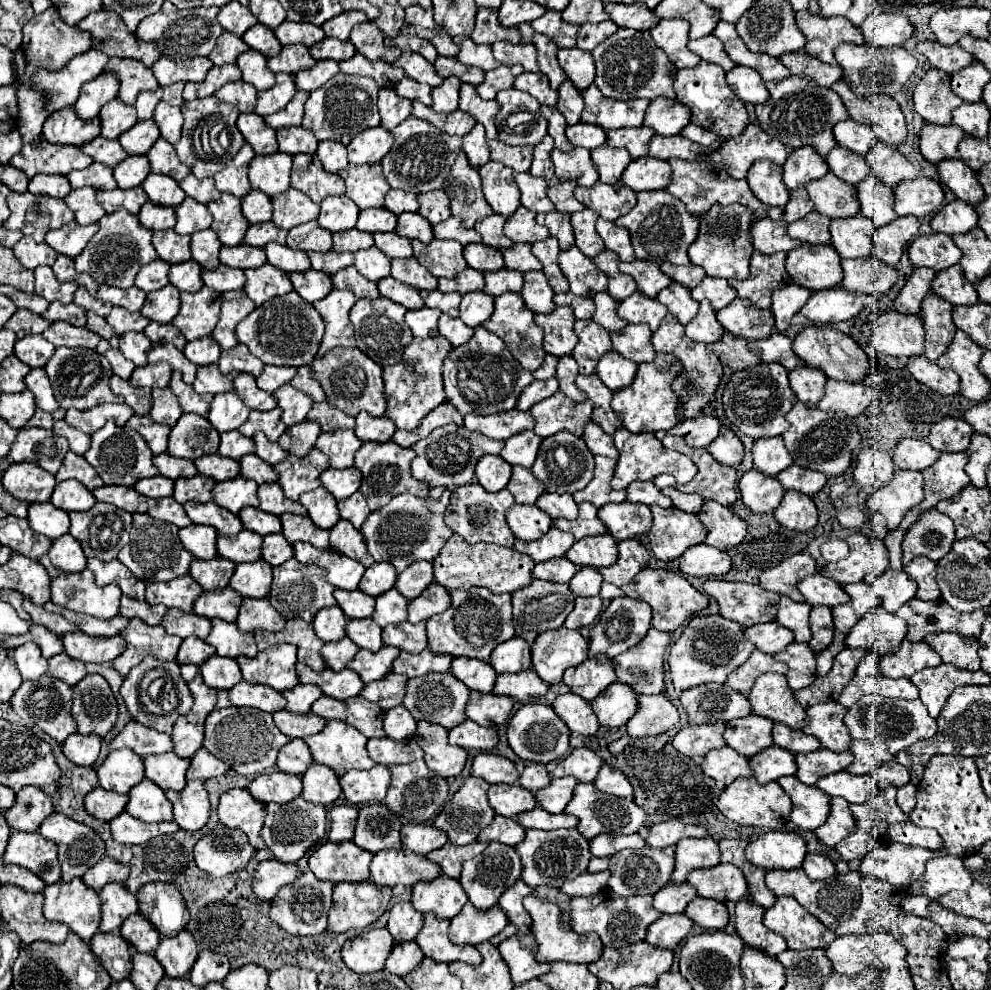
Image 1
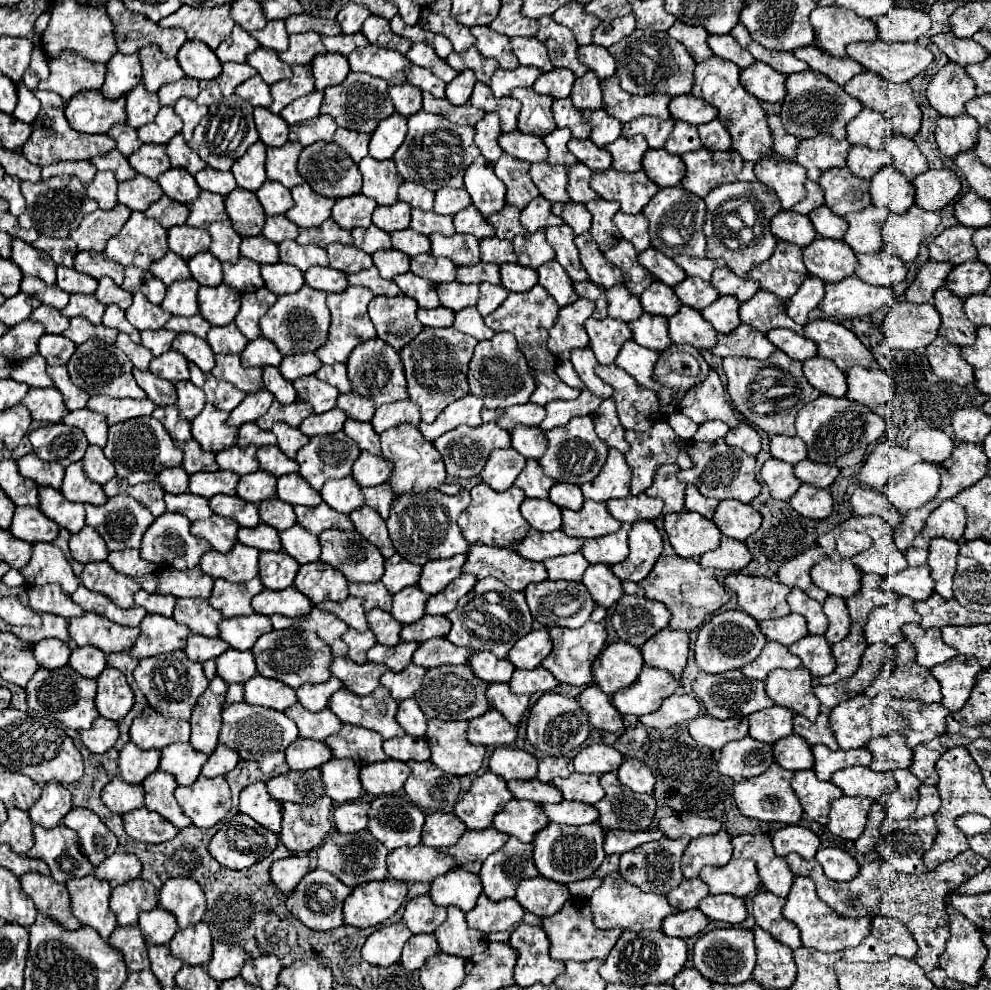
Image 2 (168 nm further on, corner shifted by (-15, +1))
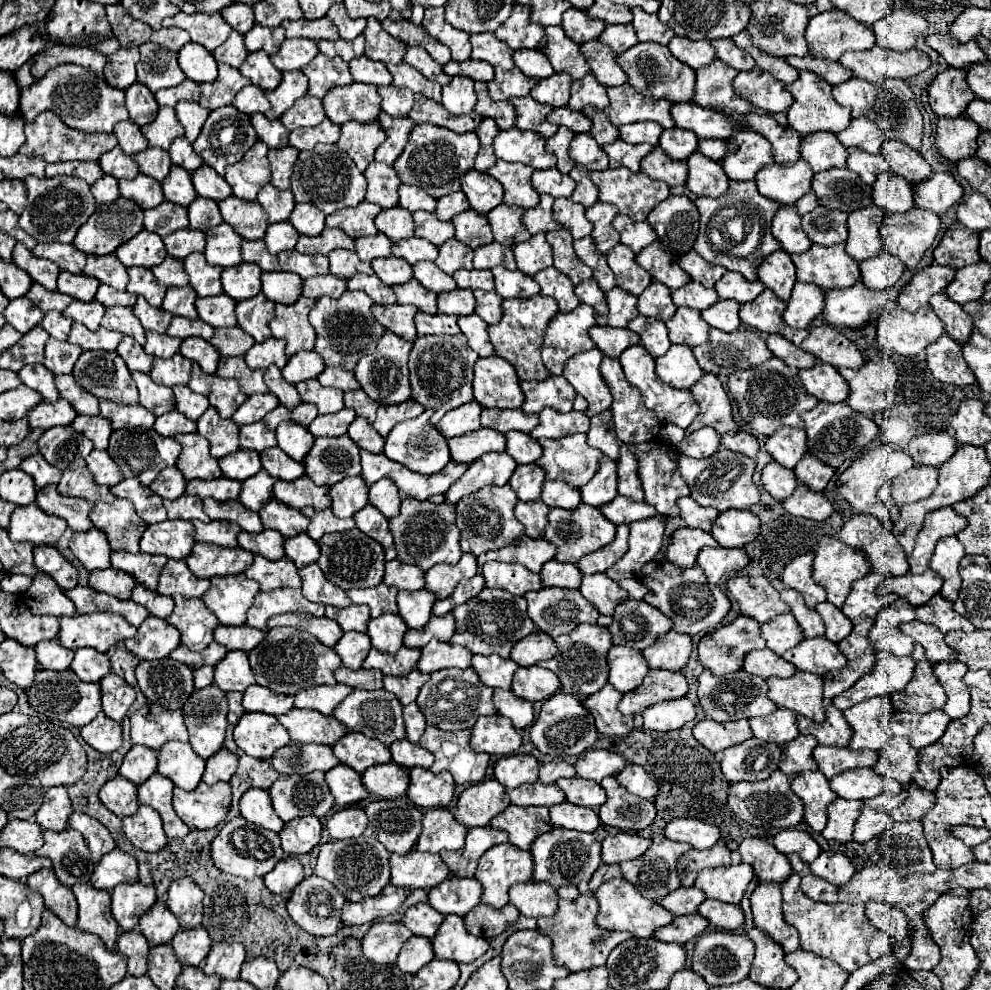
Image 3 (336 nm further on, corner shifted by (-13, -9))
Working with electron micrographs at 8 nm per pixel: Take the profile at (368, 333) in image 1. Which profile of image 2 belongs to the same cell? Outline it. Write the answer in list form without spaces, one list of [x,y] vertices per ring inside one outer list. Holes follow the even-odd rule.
[[[404,294],[394,298],[374,296],[368,304],[368,314],[376,328],[378,338],[390,342],[390,346],[398,352],[408,342],[412,342],[424,328],[416,318],[416,310],[418,310],[416,300]]]

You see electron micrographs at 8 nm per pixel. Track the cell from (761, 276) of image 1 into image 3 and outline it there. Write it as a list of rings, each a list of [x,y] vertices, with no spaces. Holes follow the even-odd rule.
[[[778,250],[766,256],[758,268],[758,278],[766,284],[766,288],[774,290],[774,294],[780,300],[786,302],[796,282],[796,270],[790,260],[790,254],[784,250]]]

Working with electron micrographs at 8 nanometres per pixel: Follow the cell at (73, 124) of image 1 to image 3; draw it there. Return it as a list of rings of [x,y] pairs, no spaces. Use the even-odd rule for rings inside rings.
[[[62,62],[46,72],[44,78],[34,80],[28,88],[24,88],[20,98],[20,112],[26,122],[34,122],[42,112],[54,112],[64,124],[82,132],[112,132],[112,128],[128,120],[128,110],[124,106],[124,90],[110,88],[100,76],[96,76],[90,68]]]

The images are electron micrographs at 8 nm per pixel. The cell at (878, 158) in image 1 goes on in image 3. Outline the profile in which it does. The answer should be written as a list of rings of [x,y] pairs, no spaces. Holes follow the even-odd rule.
[[[886,140],[880,154],[888,160],[890,170],[904,176],[908,182],[918,184],[932,174],[930,164],[922,158],[922,154],[900,140]]]

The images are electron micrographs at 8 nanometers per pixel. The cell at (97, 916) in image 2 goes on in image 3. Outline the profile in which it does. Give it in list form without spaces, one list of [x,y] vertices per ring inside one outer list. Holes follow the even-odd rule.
[[[76,884],[78,928],[102,938],[106,948],[114,948],[118,940],[118,922],[110,912],[110,894],[90,884]]]

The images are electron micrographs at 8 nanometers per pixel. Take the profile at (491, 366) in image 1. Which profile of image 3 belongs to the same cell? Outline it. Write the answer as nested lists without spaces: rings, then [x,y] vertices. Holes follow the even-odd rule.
[[[500,356],[480,358],[474,364],[474,398],[484,408],[520,408],[524,398],[512,364]]]

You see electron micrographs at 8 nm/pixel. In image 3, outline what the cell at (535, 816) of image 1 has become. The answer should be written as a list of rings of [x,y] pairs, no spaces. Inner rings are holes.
[[[568,800],[550,808],[550,818],[554,826],[568,828],[568,830],[580,830],[580,832],[594,832],[600,826],[598,814],[592,808],[586,806],[574,806]]]

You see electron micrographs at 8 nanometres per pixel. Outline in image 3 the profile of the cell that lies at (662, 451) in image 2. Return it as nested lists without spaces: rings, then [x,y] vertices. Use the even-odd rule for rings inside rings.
[[[626,444],[620,446],[618,464],[618,494],[640,502],[644,498],[642,482],[638,478],[638,458],[628,450]]]

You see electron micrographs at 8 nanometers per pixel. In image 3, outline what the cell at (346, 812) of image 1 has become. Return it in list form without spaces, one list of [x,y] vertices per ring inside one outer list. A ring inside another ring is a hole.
[[[344,808],[344,810],[338,810],[326,822],[326,830],[332,840],[346,840],[346,838],[360,836],[366,824],[368,824],[368,818],[362,808]]]

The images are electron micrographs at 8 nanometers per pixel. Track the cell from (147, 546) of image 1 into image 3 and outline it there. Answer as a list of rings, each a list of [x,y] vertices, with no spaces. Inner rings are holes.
[[[164,520],[160,524],[150,524],[140,540],[140,550],[146,554],[164,554],[174,560],[184,560],[190,552],[194,540],[194,526],[188,520]]]

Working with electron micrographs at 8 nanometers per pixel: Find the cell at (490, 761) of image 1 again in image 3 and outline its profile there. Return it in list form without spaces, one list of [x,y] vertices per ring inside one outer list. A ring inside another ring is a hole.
[[[530,754],[502,756],[494,764],[494,776],[500,784],[504,784],[504,788],[532,784],[538,780],[538,760]]]

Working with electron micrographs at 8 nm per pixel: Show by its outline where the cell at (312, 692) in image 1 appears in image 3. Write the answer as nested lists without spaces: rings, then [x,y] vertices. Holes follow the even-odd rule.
[[[336,684],[336,686],[314,686],[306,688],[296,694],[294,706],[306,708],[306,710],[318,710],[322,714],[332,714],[334,708],[350,694],[352,688],[346,684]]]

